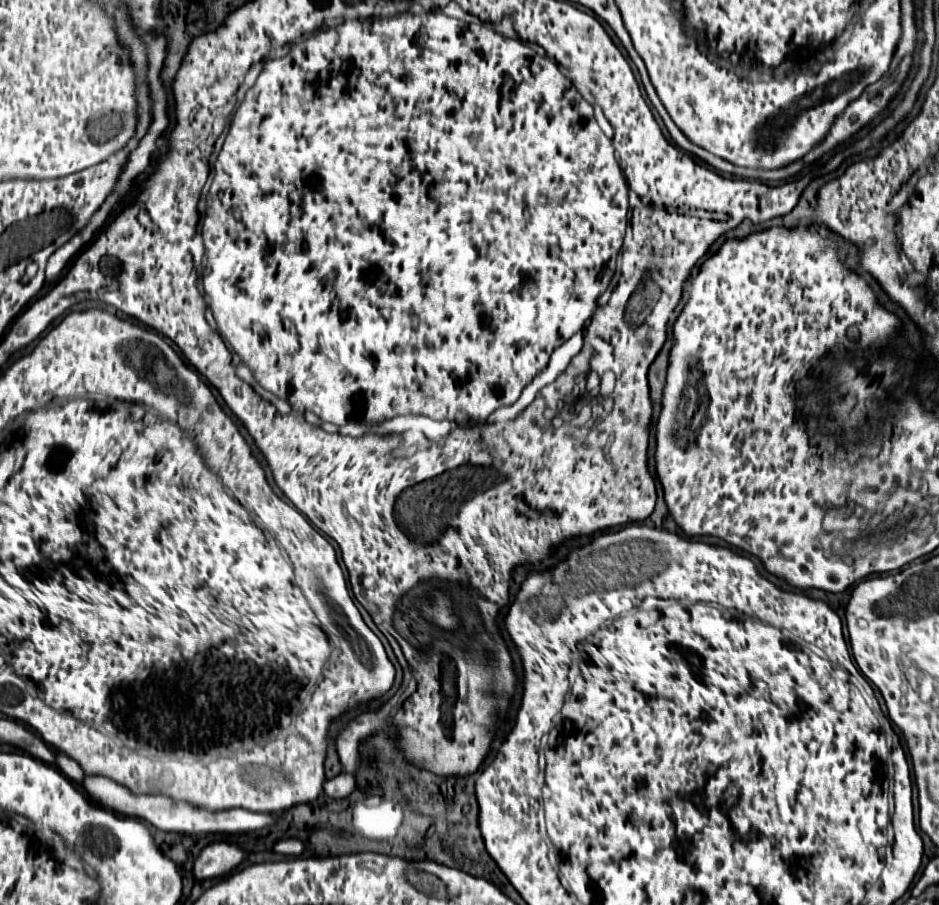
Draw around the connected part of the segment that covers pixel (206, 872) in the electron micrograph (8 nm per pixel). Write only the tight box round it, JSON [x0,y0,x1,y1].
[194,843,244,881]

